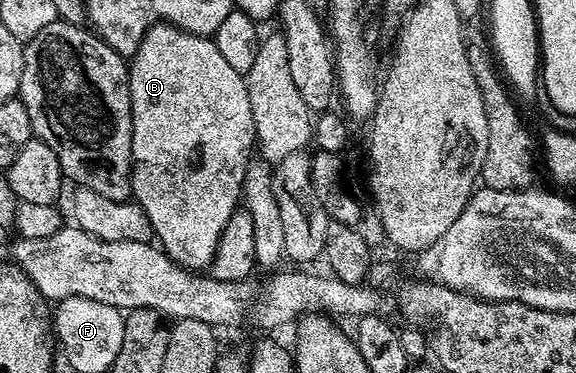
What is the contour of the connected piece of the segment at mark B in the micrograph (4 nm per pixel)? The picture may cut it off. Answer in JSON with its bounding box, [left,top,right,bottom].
[129,24,257,272]

